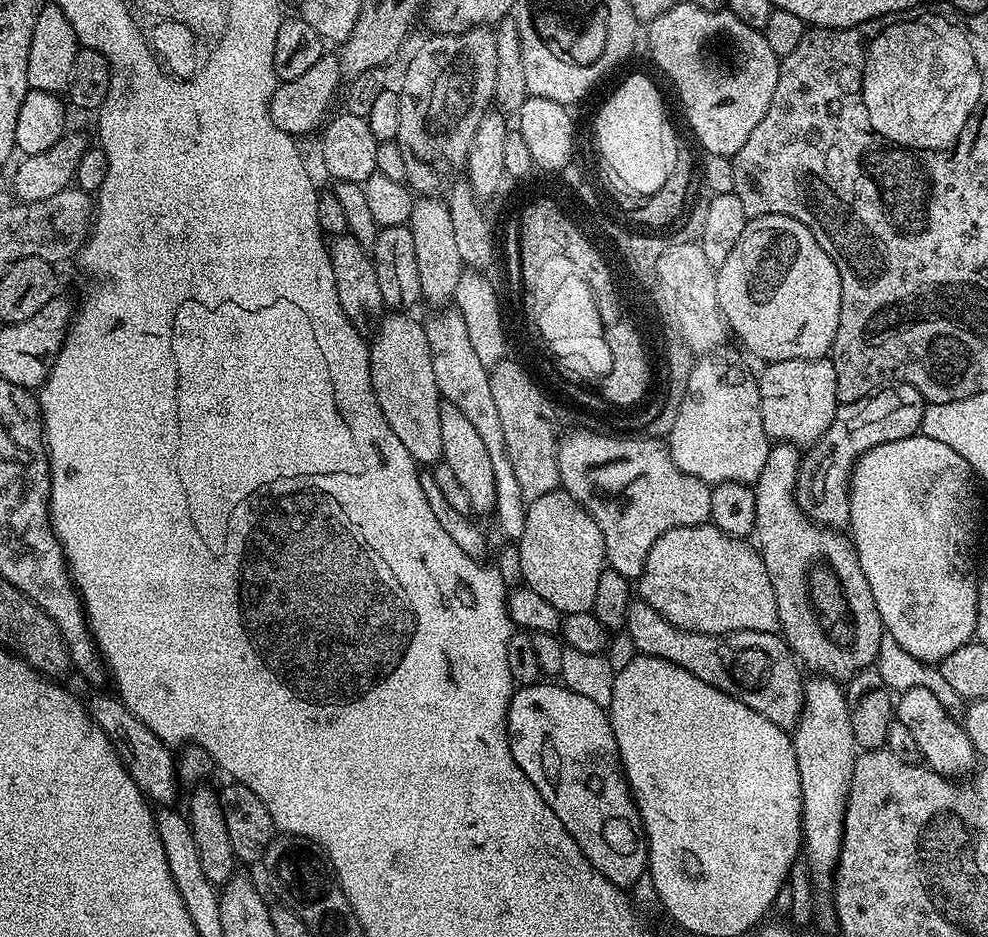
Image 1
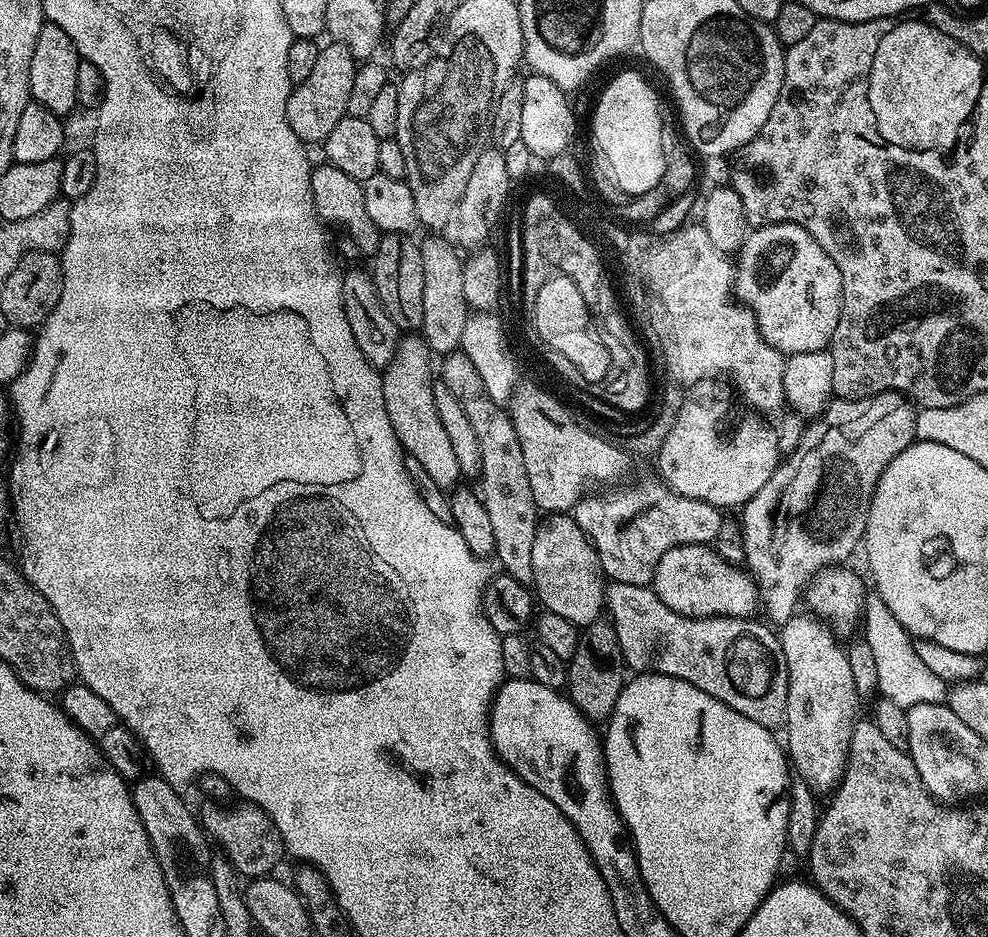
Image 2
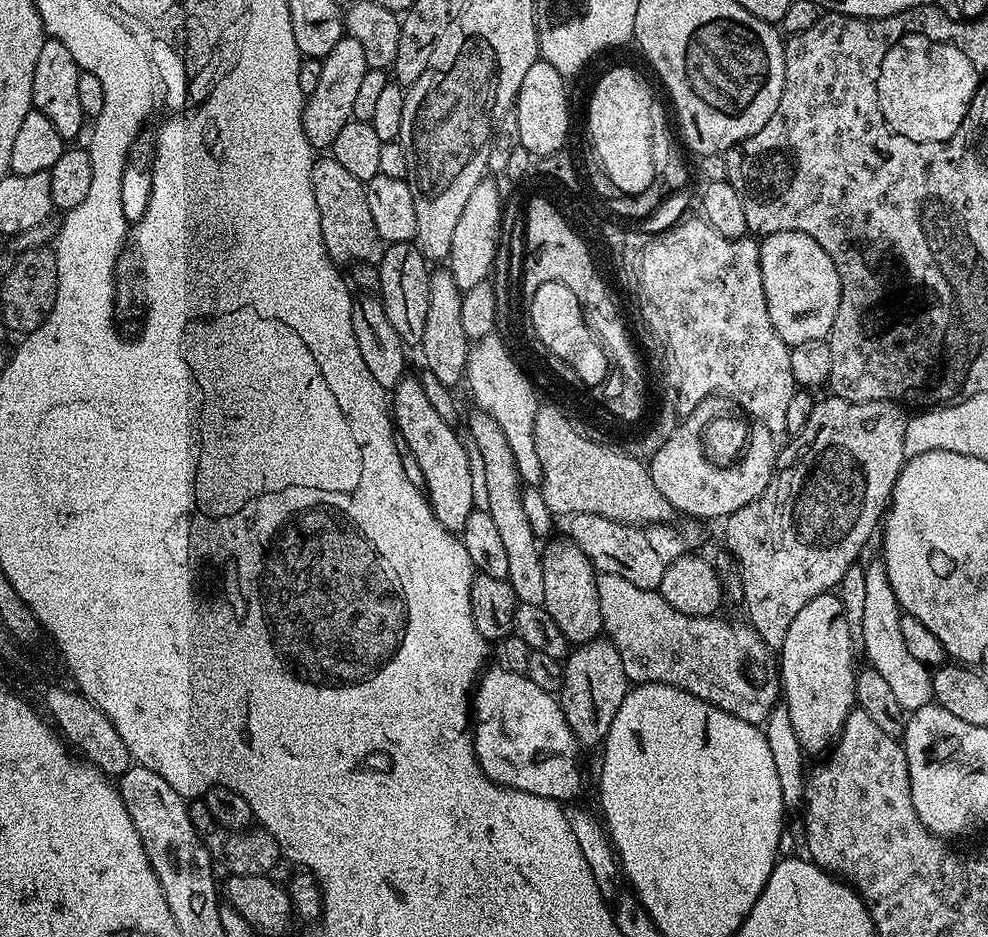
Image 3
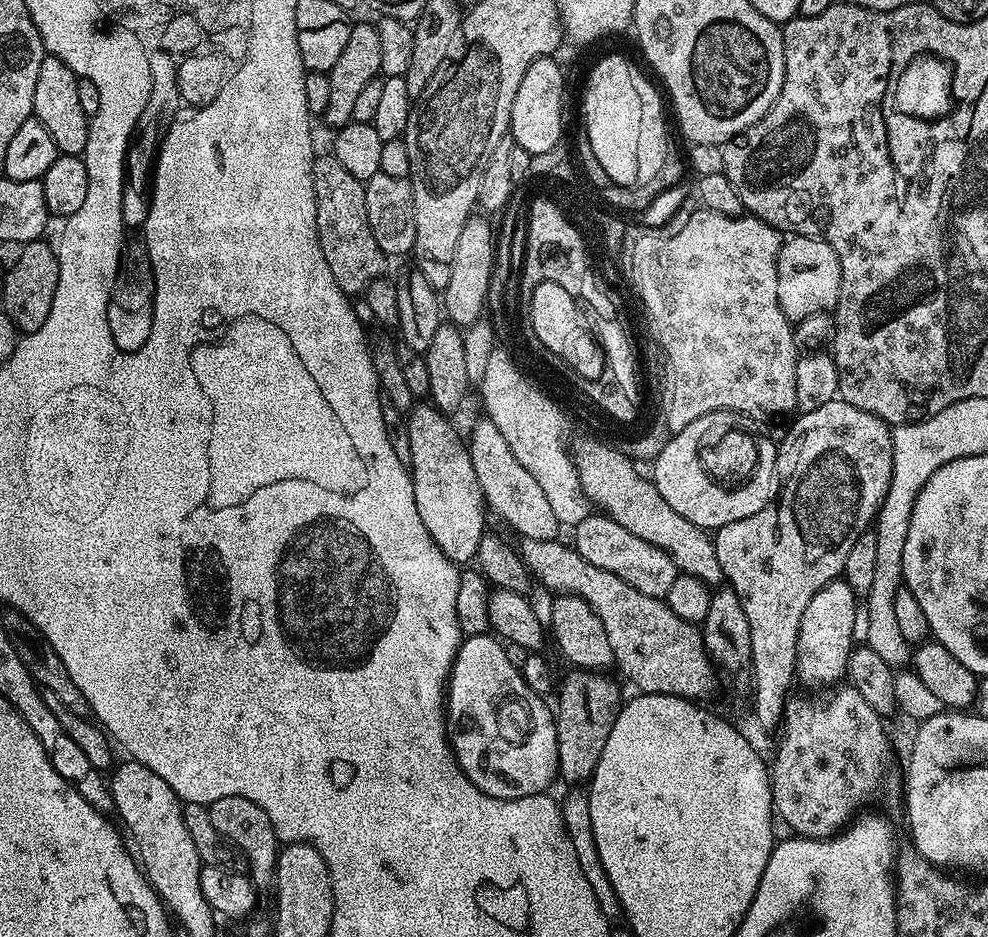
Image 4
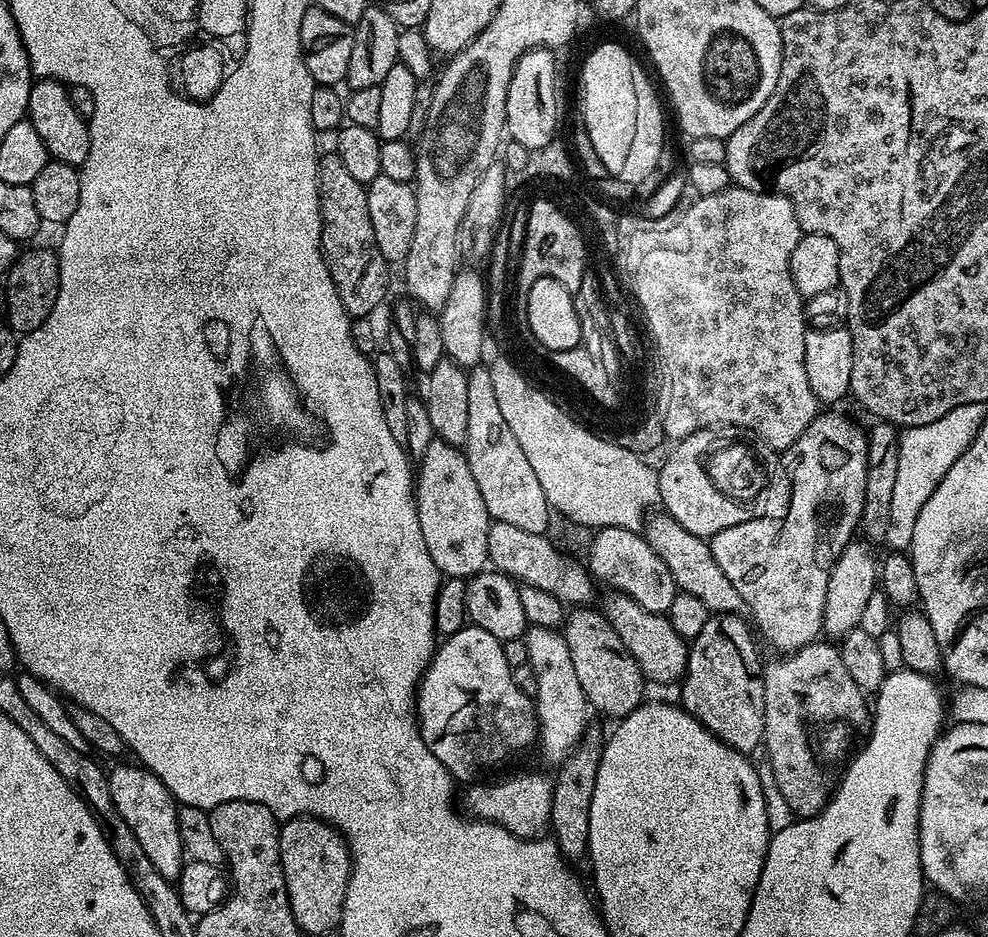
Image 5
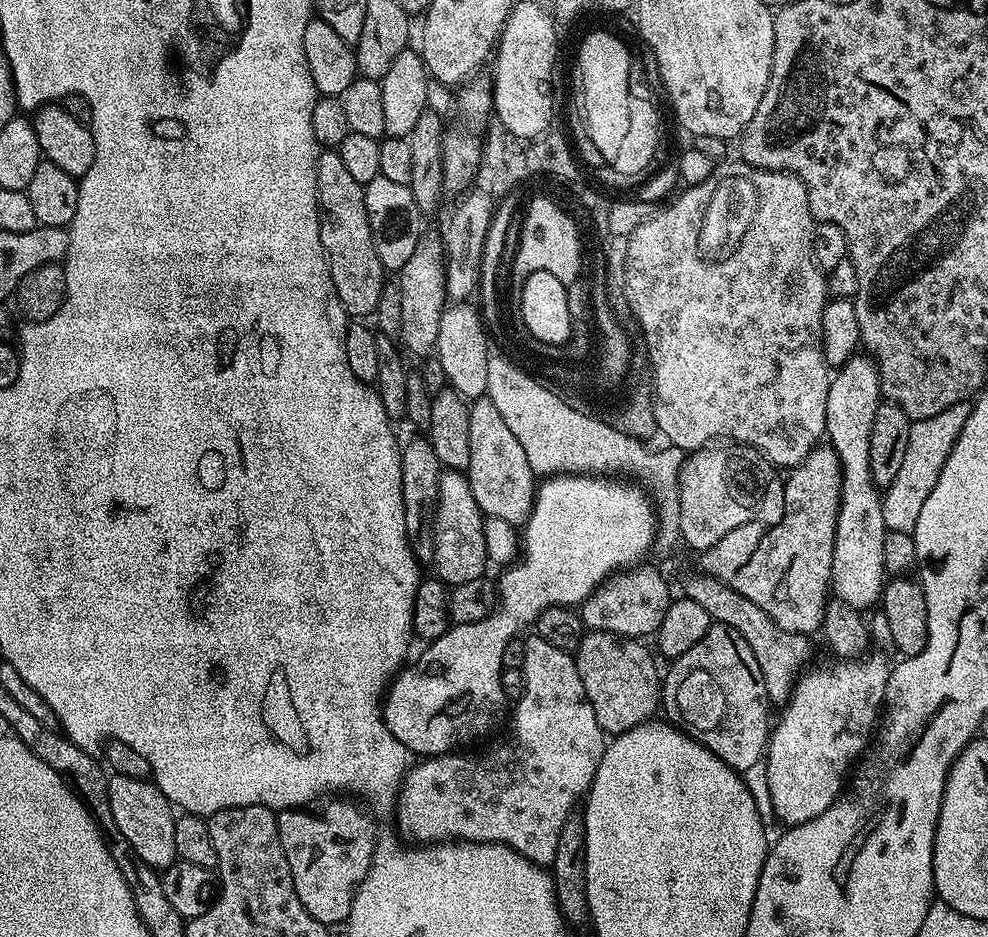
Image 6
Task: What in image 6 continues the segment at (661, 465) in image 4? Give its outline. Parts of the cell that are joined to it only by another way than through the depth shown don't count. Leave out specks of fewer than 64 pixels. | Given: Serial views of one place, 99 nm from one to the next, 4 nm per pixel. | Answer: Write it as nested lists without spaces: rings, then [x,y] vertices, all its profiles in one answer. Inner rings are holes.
[[[696,450],[680,469],[681,532],[683,543],[702,554],[710,546],[722,542],[736,527],[749,523],[752,508],[728,494],[725,483],[725,463],[715,450]]]

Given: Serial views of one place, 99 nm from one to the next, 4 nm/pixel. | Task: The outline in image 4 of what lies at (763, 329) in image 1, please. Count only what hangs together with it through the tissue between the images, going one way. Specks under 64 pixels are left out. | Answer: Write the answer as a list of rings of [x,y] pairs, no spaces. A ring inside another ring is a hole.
[[[793,235],[780,245],[778,254],[778,296],[788,319],[798,322],[810,314],[836,307],[840,296],[840,263],[826,241],[815,236]]]

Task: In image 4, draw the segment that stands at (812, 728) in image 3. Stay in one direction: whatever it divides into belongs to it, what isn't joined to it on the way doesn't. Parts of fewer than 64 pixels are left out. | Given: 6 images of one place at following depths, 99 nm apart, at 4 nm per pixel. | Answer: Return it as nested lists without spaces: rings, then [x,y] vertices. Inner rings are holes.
[[[837,578],[831,580],[814,598],[810,598],[810,606],[806,606],[806,614],[802,616],[802,626],[798,632],[798,654],[796,655],[796,674],[802,681],[808,684],[832,684],[845,679],[848,670],[848,659],[854,647],[852,635],[857,635],[858,624],[856,628],[856,603],[858,603],[857,594],[849,586],[845,579]]]

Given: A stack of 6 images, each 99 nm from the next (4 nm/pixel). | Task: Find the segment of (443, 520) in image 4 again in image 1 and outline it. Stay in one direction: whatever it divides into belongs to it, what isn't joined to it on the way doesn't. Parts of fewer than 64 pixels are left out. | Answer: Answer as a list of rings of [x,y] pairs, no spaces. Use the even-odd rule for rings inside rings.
[[[396,310],[385,315],[383,319],[375,325],[374,333],[376,337],[371,337],[368,350],[368,365],[370,366],[370,382],[374,390],[374,398],[378,398],[378,406],[390,422],[390,430],[394,430],[395,436],[410,450],[410,454],[416,459],[417,465],[435,466],[441,463],[442,431],[439,422],[439,406],[442,401],[438,382],[434,382],[434,362],[430,362],[430,342],[426,342],[426,330],[423,323],[418,319],[411,320],[408,314]]]

